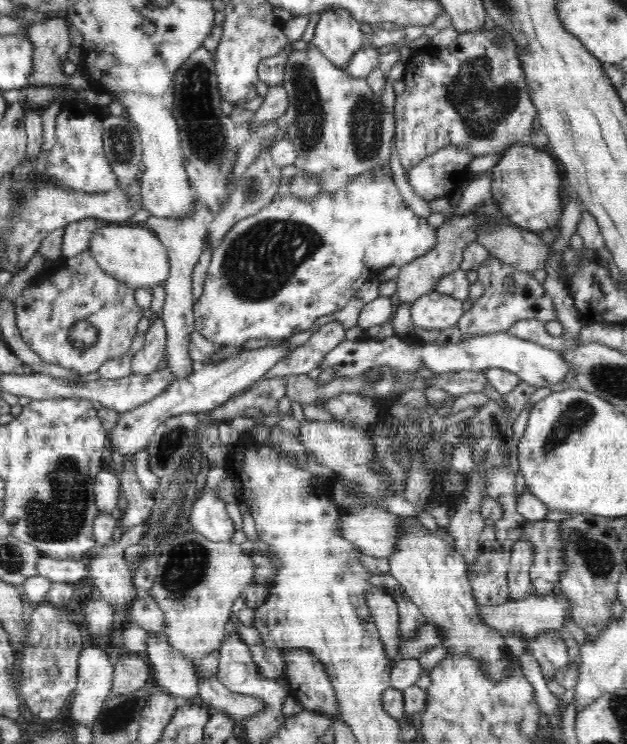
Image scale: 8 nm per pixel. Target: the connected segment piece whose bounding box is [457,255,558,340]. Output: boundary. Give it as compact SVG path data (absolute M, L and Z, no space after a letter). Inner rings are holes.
M488 255L477 272L477 280L483 284L485 291L457 322L461 340L468 340L472 336L482 334L507 331L512 323L522 319L536 318L543 323L558 320L552 299L547 296L543 284L540 284L532 274L518 271L512 265L502 262L492 255Z

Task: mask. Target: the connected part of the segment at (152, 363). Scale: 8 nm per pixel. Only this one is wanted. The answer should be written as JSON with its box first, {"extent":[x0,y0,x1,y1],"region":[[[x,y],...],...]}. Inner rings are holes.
{"extent":[131,314,166,374],"region":[[[161,314],[156,320],[150,322],[145,332],[144,347],[136,352],[131,363],[132,374],[152,374],[156,372],[166,353],[166,327]]]}

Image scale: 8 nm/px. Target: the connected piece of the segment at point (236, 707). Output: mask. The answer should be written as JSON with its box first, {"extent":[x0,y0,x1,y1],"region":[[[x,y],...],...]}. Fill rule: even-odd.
{"extent":[196,672,266,722],"region":[[[196,672],[196,678],[198,701],[208,704],[212,710],[226,712],[237,722],[264,716],[266,703],[260,698],[232,692],[219,681],[217,675],[201,680]]]}

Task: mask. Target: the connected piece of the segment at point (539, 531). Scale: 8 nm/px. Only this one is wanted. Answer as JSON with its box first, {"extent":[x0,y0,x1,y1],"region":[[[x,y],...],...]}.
{"extent":[523,519,566,594],"region":[[[547,519],[527,521],[523,528],[523,538],[533,548],[529,575],[534,594],[548,594],[557,587],[566,564],[562,557],[566,549],[560,537],[560,525],[558,521]]]}

